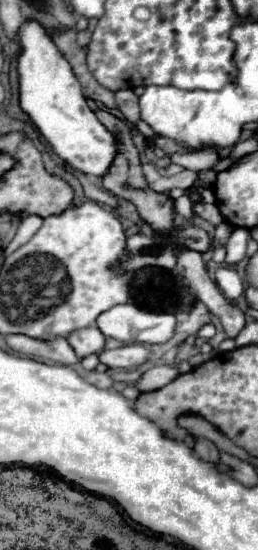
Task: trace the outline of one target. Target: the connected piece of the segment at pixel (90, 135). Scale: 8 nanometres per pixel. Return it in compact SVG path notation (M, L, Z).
M27 18L17 30L17 42L21 46L17 72L19 104L23 112L31 118L39 134L51 144L53 152L59 158L63 158L67 164L83 174L91 174L97 178L107 176L119 154L119 140L99 122L95 112L87 106L81 84L75 78L67 58L55 46L51 34L37 20Z

